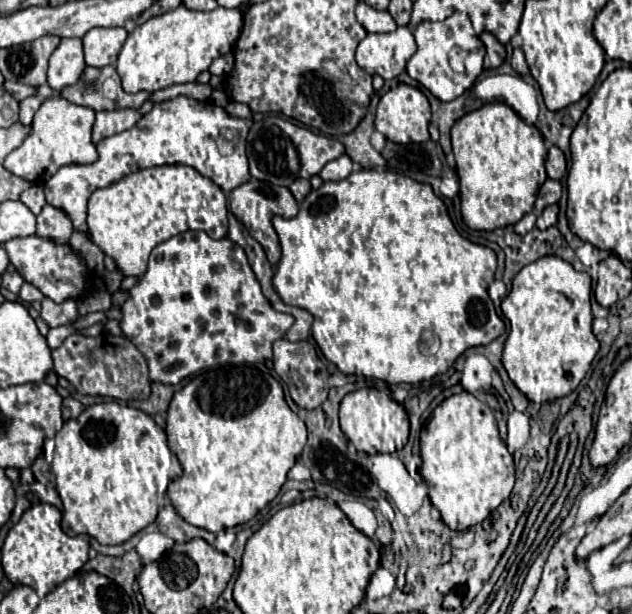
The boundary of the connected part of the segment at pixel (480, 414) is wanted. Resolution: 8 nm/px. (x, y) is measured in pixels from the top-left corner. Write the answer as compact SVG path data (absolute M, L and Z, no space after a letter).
M468 391L444 399L432 413L420 435L420 455L422 455L422 477L430 489L428 497L432 505L440 511L442 521L450 529L464 531L472 525L482 523L512 491L514 487L514 459L506 449L506 443L498 435L496 419L490 407L478 401Z

